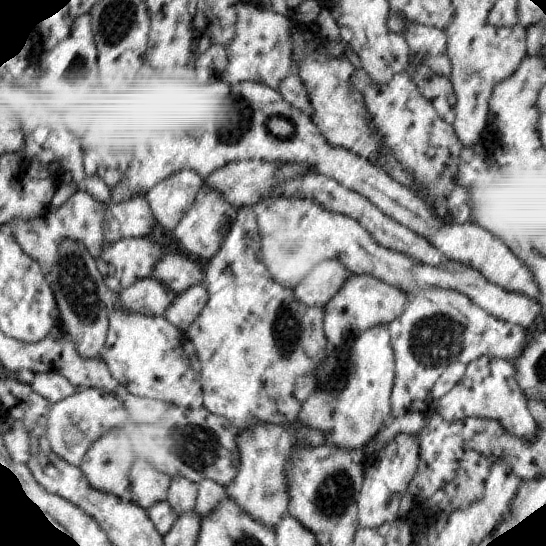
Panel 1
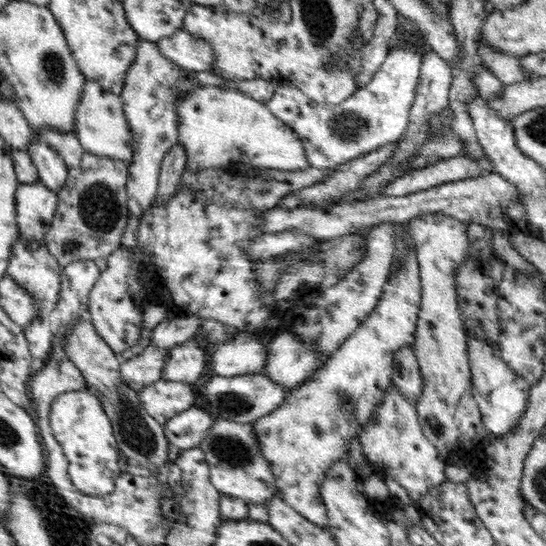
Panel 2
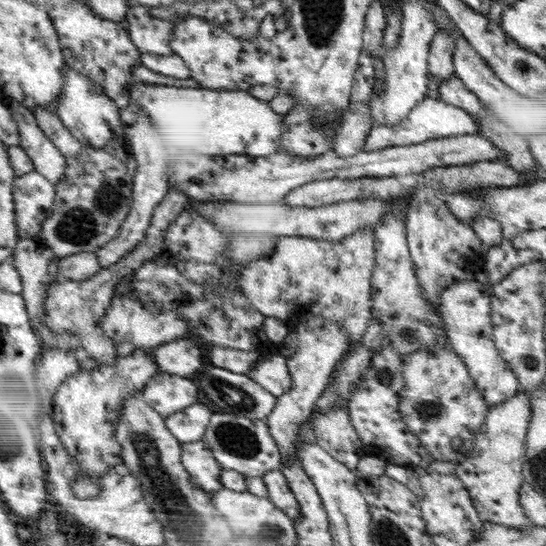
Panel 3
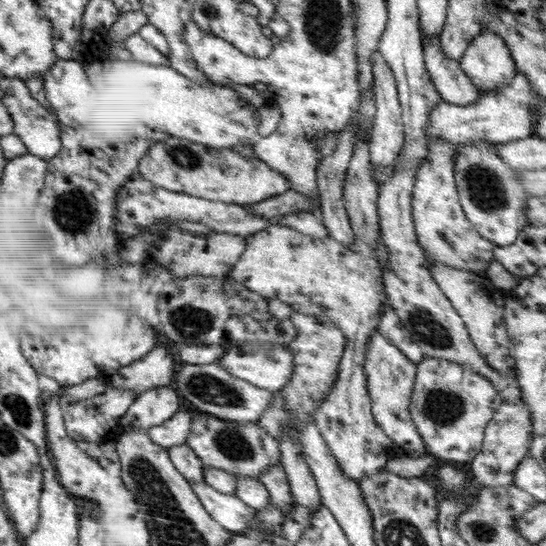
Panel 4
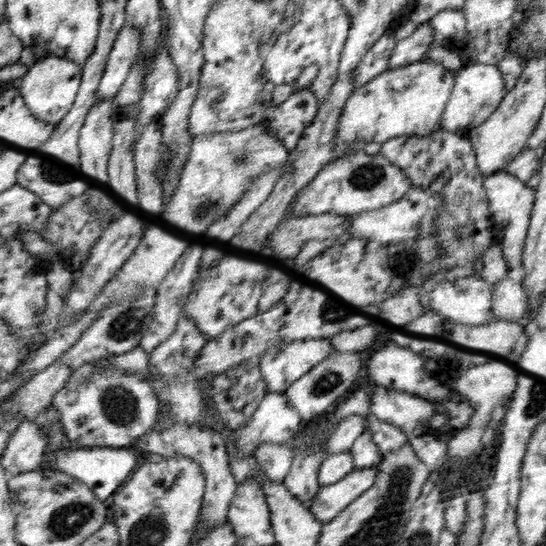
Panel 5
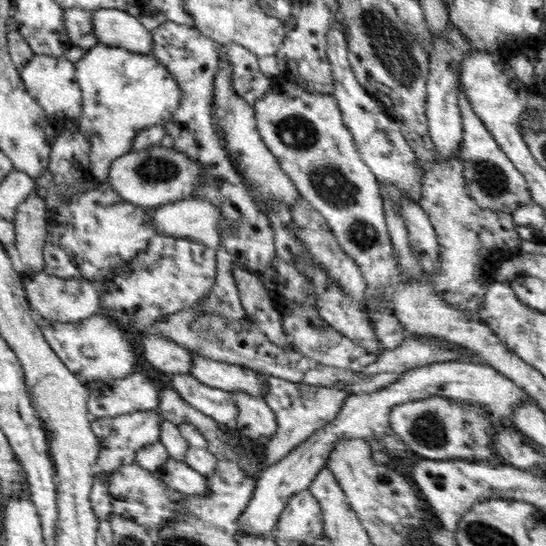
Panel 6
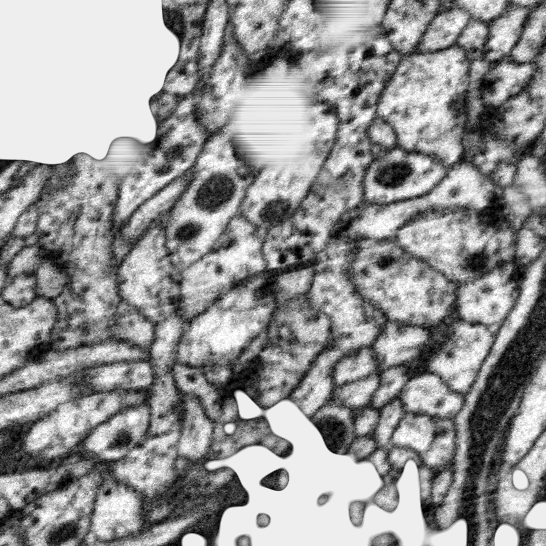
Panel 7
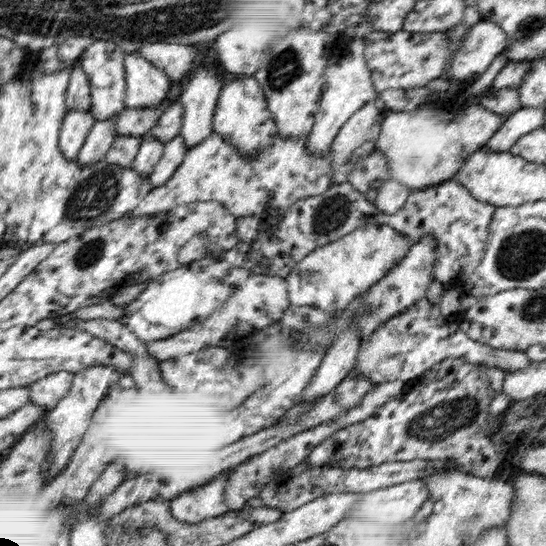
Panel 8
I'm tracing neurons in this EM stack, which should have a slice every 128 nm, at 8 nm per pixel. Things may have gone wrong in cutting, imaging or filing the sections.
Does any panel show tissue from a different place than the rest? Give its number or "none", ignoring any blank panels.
none

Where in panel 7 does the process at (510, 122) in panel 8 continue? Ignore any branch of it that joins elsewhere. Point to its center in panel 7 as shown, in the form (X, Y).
(444, 30)

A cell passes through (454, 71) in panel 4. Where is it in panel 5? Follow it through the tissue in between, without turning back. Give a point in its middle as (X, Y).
(124, 54)

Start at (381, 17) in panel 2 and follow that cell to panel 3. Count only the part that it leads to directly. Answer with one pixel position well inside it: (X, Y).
(357, 123)

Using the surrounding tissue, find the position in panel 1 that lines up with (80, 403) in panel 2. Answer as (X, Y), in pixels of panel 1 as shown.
(47, 324)

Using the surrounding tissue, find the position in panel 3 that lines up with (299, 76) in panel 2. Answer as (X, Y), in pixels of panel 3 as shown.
(297, 65)

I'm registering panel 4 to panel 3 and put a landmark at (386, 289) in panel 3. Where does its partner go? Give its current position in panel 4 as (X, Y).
(395, 279)

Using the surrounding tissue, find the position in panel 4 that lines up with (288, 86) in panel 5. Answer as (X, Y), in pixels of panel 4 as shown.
(249, 71)

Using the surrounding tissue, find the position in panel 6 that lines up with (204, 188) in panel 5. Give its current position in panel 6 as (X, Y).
(333, 161)

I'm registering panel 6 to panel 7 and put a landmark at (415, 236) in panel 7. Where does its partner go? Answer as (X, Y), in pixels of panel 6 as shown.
(124, 241)

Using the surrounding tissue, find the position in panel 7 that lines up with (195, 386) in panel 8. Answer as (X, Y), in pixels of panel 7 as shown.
(143, 300)

